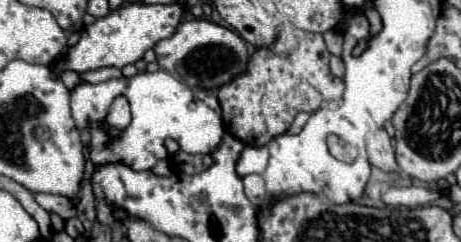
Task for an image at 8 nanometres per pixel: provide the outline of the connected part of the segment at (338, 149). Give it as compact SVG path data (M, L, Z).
M333 134L327 138L327 146L329 146L331 156L337 158L337 160L355 160L357 158L357 148L343 142L341 138L337 138Z

